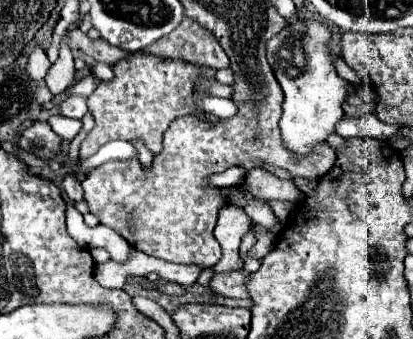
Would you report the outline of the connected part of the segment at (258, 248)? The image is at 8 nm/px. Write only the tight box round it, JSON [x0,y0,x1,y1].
[246,225,275,259]

